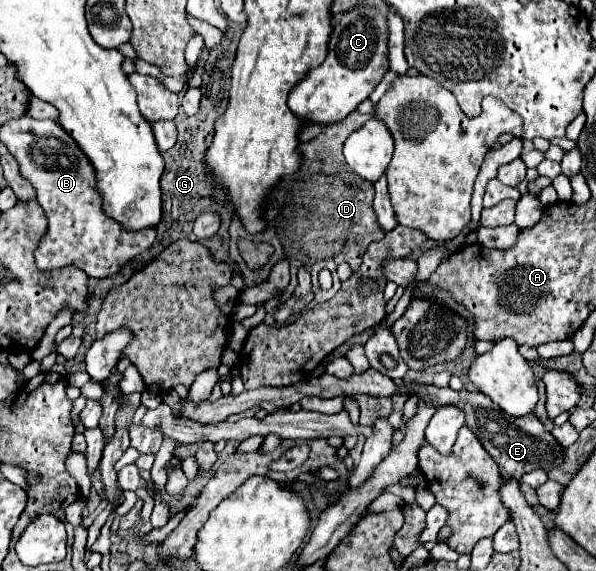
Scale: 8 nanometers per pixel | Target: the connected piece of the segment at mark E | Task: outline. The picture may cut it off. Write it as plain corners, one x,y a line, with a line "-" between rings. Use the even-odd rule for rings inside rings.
416,385
414,391
420,393
420,399
432,401
434,405
458,405
466,413
466,425
472,429
472,433
480,439
484,449
492,455
492,459
500,465
500,473
504,479
522,479
524,473
534,471
534,469
544,469
550,471
554,467
560,467
566,449
552,437
550,431
536,419
536,415
526,415
526,417
510,417
506,415
496,403
490,401
488,395
482,395
478,391
452,391
450,387
438,389
434,385
-
498,421
500,421
500,431
498,431

